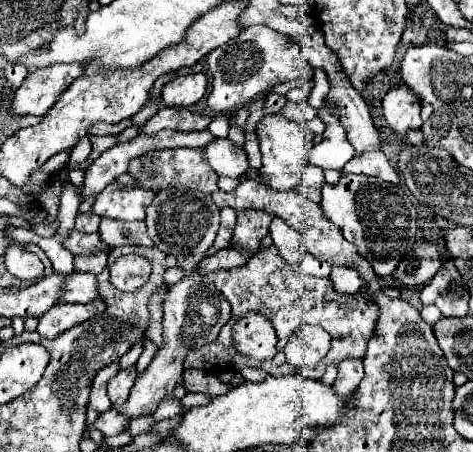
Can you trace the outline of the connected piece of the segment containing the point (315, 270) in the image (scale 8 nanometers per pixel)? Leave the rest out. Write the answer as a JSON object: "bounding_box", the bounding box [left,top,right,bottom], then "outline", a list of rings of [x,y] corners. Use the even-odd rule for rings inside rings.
{"bounding_box":[302,253,330,275],"outline":[[[306,253],[304,255],[304,261],[302,261],[302,265],[304,265],[304,269],[306,269],[306,273],[310,273],[310,275],[328,275],[330,273],[330,265],[326,263],[326,261],[318,261],[314,255],[310,255],[310,253]]]}

